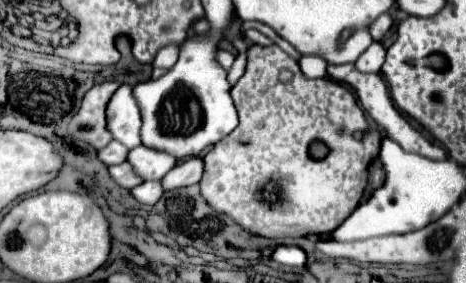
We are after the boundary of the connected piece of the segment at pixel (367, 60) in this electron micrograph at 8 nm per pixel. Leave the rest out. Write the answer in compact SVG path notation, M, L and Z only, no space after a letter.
M371 44L361 56L359 56L359 60L355 62L355 66L357 66L357 70L359 72L381 72L381 66L383 66L383 62L385 62L385 54L387 54L387 50L381 46L381 44Z

